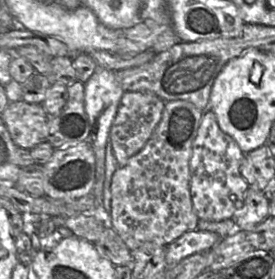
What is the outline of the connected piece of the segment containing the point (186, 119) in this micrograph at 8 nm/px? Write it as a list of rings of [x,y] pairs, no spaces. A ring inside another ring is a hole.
[[[185,100],[164,101],[160,118],[144,147],[130,157],[124,166],[115,170],[111,185],[110,218],[111,227],[130,251],[146,242],[158,245],[168,245],[173,240],[189,232],[203,232],[196,230],[199,221],[190,197],[189,162],[192,154],[192,144],[197,136],[203,111]]]

